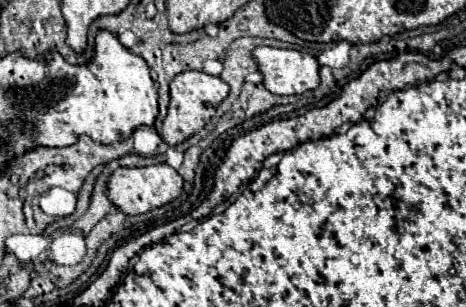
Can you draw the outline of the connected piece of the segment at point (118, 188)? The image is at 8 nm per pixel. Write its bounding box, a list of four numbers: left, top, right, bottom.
[106,165,182,215]

